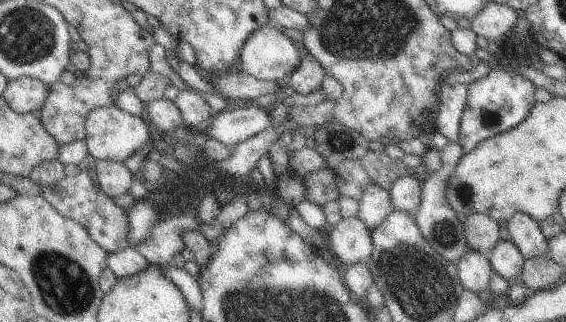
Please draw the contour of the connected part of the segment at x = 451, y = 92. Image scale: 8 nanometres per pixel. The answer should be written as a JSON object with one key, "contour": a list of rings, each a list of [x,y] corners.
{"contour":[[[444,85],[439,90],[436,130],[449,141],[459,142],[461,118],[469,93],[469,85]]]}

